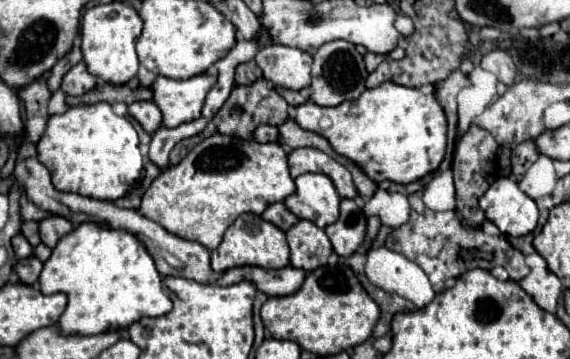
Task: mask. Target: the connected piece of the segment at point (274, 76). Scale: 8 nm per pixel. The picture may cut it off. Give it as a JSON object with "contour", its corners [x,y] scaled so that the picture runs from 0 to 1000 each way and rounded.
{"contour":[[[472,125],[472,142],[447,153],[447,175],[468,226],[518,253],[546,237],[546,164],[542,148],[500,125]]]}

